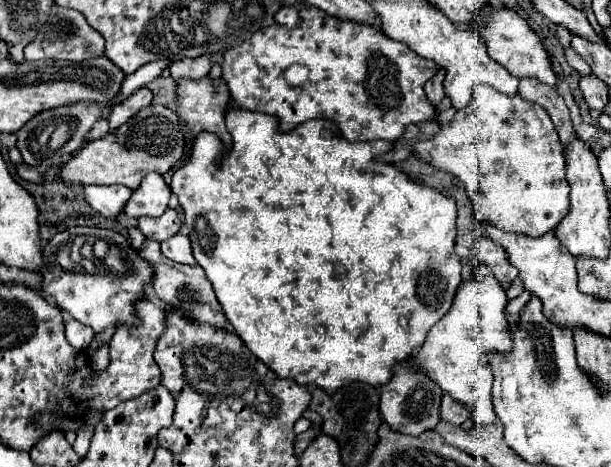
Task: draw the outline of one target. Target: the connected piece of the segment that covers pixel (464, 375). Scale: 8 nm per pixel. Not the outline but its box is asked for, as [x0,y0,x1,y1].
[415,265,511,425]

